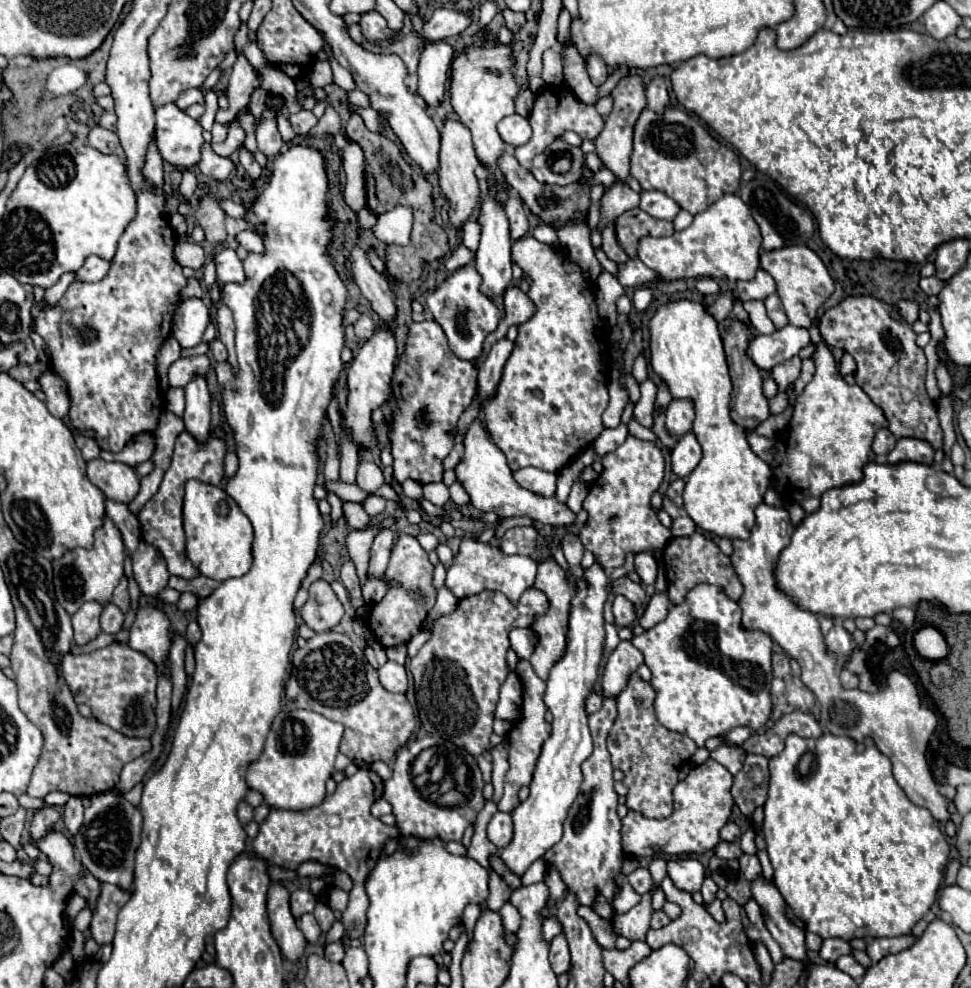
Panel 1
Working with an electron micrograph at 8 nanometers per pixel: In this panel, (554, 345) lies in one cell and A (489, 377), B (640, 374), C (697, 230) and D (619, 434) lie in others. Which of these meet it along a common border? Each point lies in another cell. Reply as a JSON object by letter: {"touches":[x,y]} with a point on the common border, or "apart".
{"A":{"touches":[501,374]},"B":"apart","C":"apart","D":{"touches":[597,436]}}

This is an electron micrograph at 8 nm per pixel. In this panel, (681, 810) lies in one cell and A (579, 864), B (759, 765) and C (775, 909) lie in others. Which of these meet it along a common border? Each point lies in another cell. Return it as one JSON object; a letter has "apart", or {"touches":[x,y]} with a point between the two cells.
{"A":{"touches":[620,838]},"B":{"touches":[730,790]},"C":"apart"}

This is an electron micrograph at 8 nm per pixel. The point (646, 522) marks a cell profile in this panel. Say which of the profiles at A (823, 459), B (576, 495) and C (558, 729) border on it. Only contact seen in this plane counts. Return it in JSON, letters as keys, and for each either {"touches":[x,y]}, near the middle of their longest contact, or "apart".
{"A":"apart","B":{"touches":[585,497]},"C":{"touches":[602,566]}}

